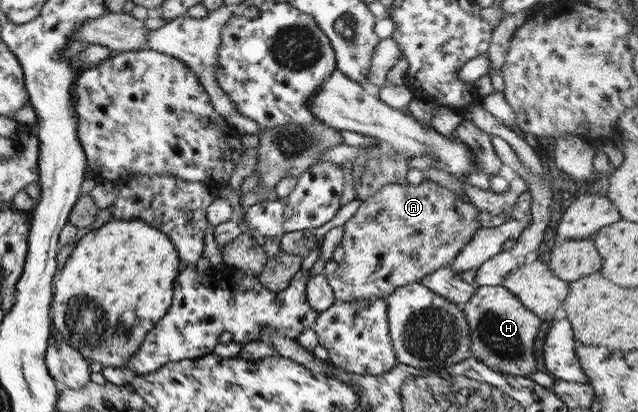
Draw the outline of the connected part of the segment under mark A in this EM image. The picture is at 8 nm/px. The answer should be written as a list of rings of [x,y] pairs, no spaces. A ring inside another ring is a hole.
[[[422,180],[416,186],[407,182],[385,184],[374,195],[364,198],[355,213],[344,221],[340,247],[344,250],[337,269],[327,276],[326,282],[332,288],[335,302],[384,299],[398,286],[419,283],[427,274],[450,265],[459,250],[471,242],[473,231],[478,229],[476,214],[479,212],[469,202],[456,197],[454,192],[436,182]]]

